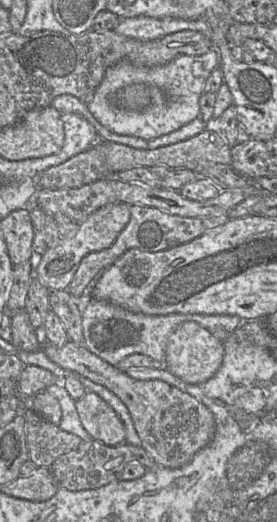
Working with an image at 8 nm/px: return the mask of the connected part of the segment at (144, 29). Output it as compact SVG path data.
M149 16L120 18L114 31L123 36L147 41L184 30L201 32L211 39L211 28L202 19L176 17L158 19Z

